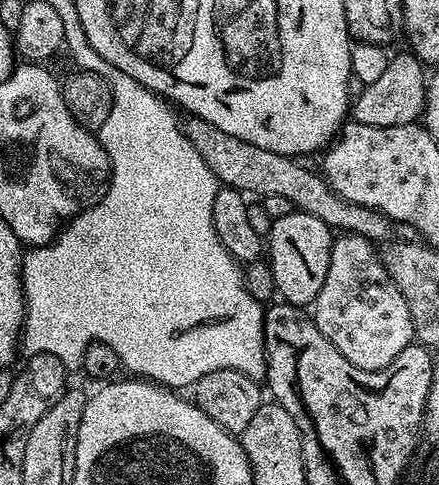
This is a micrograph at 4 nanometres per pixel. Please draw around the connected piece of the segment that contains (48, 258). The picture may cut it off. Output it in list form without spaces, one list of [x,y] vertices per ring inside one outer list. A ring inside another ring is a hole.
[[[115,76],[110,79],[113,92],[113,108],[109,108],[109,116],[105,124],[97,132],[99,143],[111,161],[111,180],[107,184],[107,194],[96,206],[82,210],[60,229],[49,246],[33,246],[23,256],[23,304],[25,317],[21,346],[28,355],[48,354],[57,356],[68,371],[75,372],[82,367],[83,353],[91,342],[104,342],[117,352],[120,363],[132,370],[132,375],[143,380],[157,382],[168,388],[194,387],[197,379],[209,372],[236,370],[245,376],[256,380],[267,377],[267,353],[263,347],[263,319],[265,317],[264,303],[253,300],[243,283],[243,271],[240,263],[229,252],[225,252],[225,244],[217,236],[211,219],[211,199],[221,188],[221,183],[215,178],[205,160],[197,149],[189,142],[181,129],[180,119],[175,119],[176,111],[152,90],[146,90],[143,85],[132,78]]]

